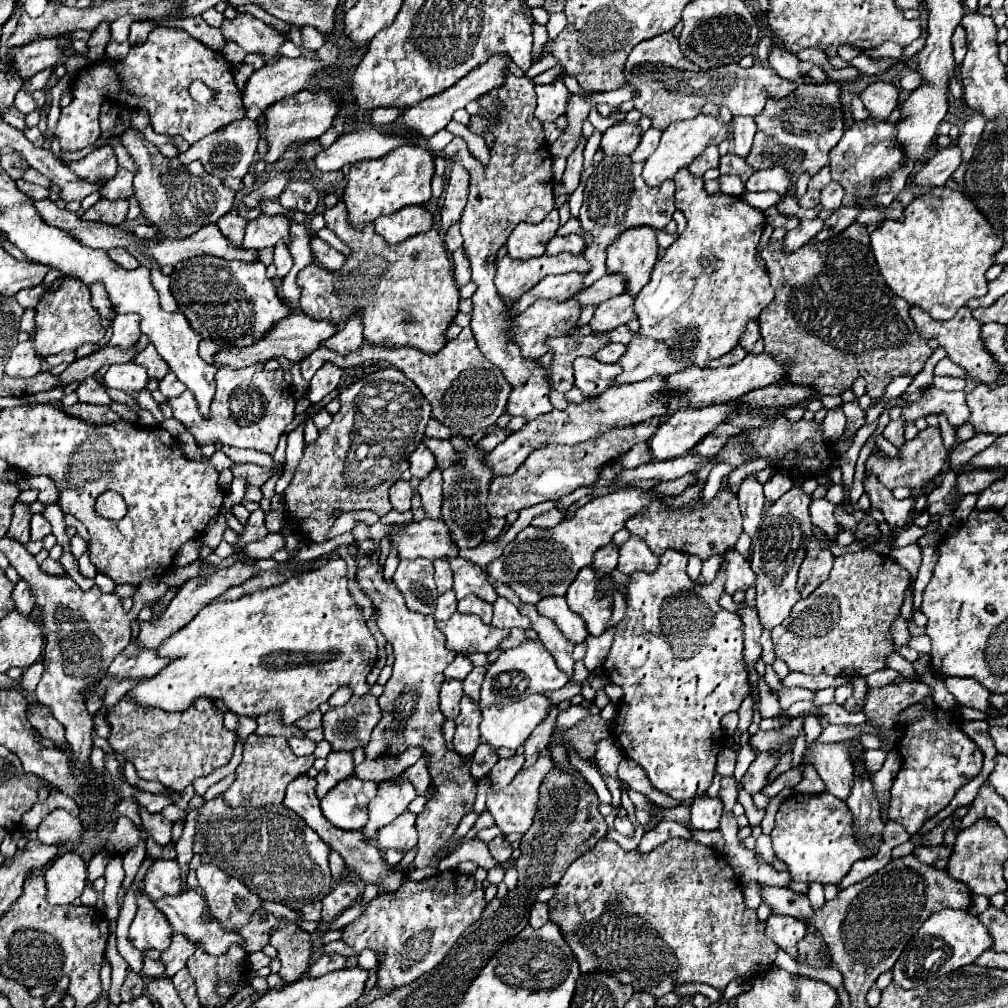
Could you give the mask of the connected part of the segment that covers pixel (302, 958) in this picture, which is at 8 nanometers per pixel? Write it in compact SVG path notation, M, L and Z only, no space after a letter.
M280 919L282 929L274 931L274 937L270 937L270 945L278 949L278 959L282 963L280 977L286 983L296 983L302 979L312 961L312 937L310 933L304 933L296 923Z

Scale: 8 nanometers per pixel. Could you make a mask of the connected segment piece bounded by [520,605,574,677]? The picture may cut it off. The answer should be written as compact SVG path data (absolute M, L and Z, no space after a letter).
M522 605L520 613L526 615L532 623L532 629L538 633L538 639L544 643L544 647L552 653L552 657L556 659L556 665L568 675L572 677L572 667L574 667L574 659L572 659L572 649L574 645L564 637L564 633L554 625L554 621L538 615L534 605Z

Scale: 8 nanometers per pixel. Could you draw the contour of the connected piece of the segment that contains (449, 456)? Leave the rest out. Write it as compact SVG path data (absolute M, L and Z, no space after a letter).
M424 437L422 443L434 453L436 457L436 467L438 469L446 469L452 461L458 461L458 453L454 451L454 447L450 440L430 439L430 437Z

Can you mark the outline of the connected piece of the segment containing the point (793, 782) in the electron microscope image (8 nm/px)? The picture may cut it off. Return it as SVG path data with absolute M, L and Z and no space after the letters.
M796 767L796 769L790 769L790 771L786 771L786 773L782 773L772 785L766 785L764 789L762 789L762 793L764 795L770 795L770 797L774 797L774 795L778 795L784 787L796 787L800 781L802 781L802 767Z

